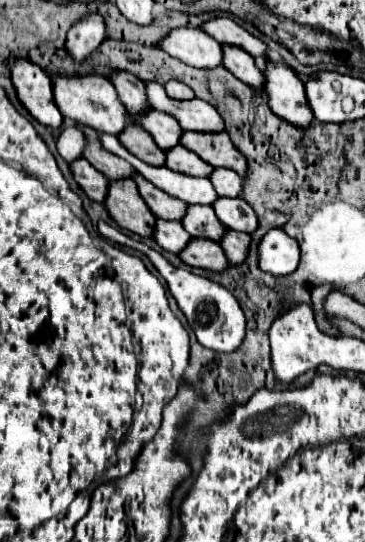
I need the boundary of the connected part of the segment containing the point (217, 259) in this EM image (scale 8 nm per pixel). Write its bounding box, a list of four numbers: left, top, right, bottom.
[179,238,229,272]

